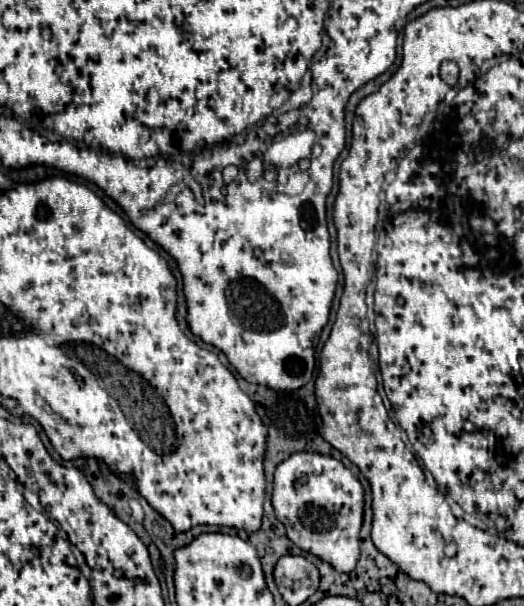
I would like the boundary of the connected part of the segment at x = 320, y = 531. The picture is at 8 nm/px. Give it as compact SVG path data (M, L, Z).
M293 453L275 469L273 507L287 537L303 551L331 563L337 571L353 571L359 559L359 529L365 491L359 479L339 459L319 453Z

